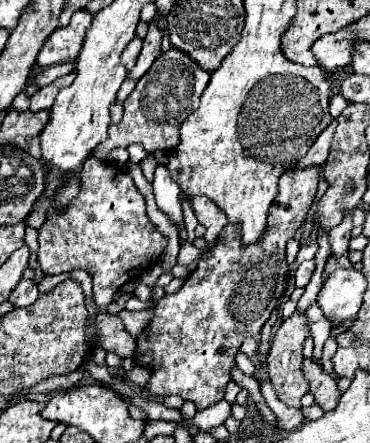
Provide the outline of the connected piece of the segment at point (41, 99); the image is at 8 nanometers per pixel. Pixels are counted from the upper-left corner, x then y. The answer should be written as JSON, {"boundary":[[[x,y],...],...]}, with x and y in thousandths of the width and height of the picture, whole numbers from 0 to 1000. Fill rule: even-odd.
{"boundary":[[[205,158],[178,167],[178,172],[162,172],[151,176],[141,190],[108,199],[86,221],[81,221],[81,248],[135,248],[141,235],[146,235],[146,221],[151,212],[173,199],[173,194],[189,194],[205,176]]]}

